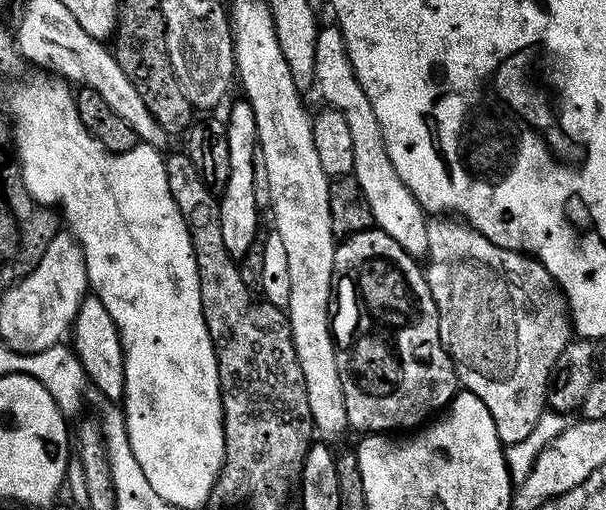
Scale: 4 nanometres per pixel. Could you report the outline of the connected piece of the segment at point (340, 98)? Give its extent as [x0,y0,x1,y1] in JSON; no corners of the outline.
[315,25,429,257]

